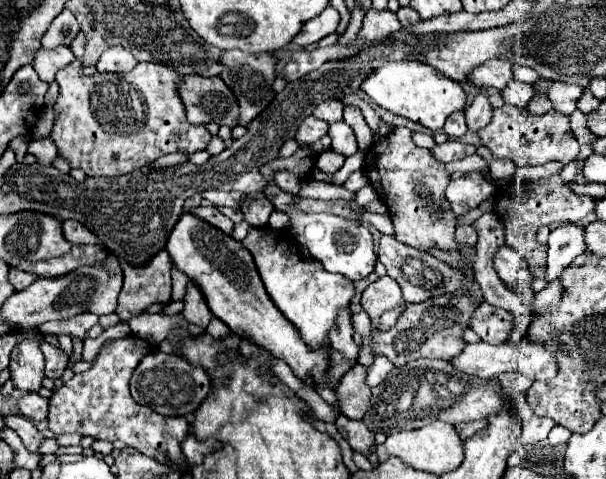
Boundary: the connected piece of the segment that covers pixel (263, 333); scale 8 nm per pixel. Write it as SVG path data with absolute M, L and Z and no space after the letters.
M184 211L168 237L166 251L170 253L176 269L202 291L214 317L224 321L232 333L240 337L244 335L248 341L286 361L298 379L304 379L304 375L310 373L314 383L332 387L332 383L324 377L328 369L328 351L308 351L308 347L304 347L302 339L296 335L296 327L292 327L292 323L288 323L288 319L276 311L272 299L268 299L252 255L242 247L240 241L224 235L224 231L212 227L204 219Z

